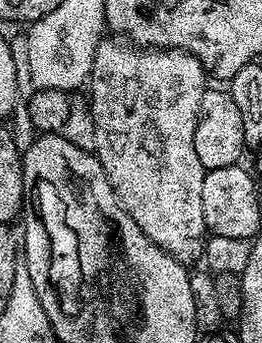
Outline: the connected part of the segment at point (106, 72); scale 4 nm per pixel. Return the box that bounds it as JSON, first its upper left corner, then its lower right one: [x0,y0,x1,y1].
[90,38,206,266]

